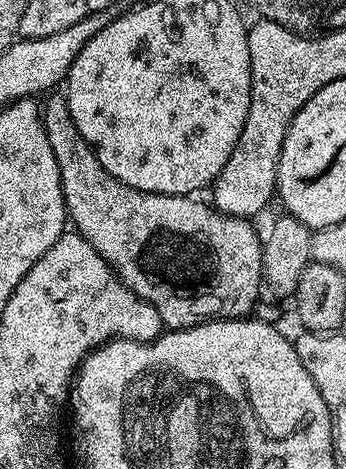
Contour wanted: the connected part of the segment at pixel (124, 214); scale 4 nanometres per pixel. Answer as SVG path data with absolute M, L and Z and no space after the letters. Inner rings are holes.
M48 96L46 98L48 101L44 100L41 105L43 126L45 127L45 135L49 139L49 147L53 147L53 155L57 159L57 167L61 171L61 187L63 188L63 198L67 204L67 215L70 224L73 226L74 232L78 233L80 237L85 238L111 264L111 268L115 270L115 276L132 289L140 299L148 301L154 307L157 315L161 315L163 324L168 330L192 329L195 325L204 325L207 321L234 321L254 314L251 312L254 311L255 304L259 301L259 285L261 289L261 274L263 272L263 268L261 267L261 251L263 250L263 243L261 233L258 233L251 226L252 222L245 217L234 217L228 213L221 213L215 208L214 204L208 203L206 200L204 200L205 202L198 201L200 198L195 195L146 193L145 191L134 189L125 183L121 183L121 179L109 175L109 171L105 171L105 167L101 167L101 163L97 159L95 152L89 147L89 143L85 143L81 131L77 131L77 123L73 123L73 119L67 110L66 96L50 97Z

